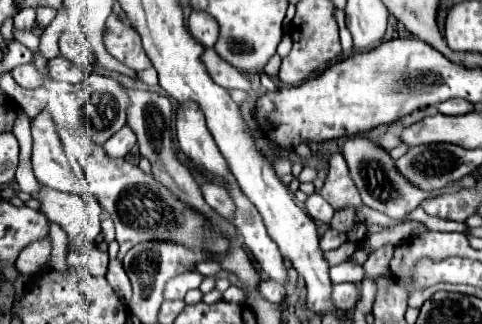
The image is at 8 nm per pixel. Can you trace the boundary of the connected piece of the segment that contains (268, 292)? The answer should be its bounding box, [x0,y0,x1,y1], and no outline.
[260,281,284,301]

